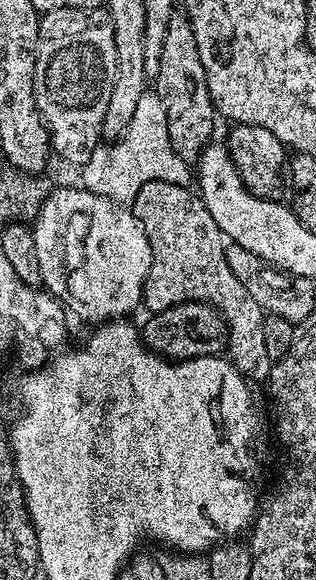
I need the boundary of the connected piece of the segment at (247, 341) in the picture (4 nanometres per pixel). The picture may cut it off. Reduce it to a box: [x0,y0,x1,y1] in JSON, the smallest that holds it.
[133,182,273,379]

